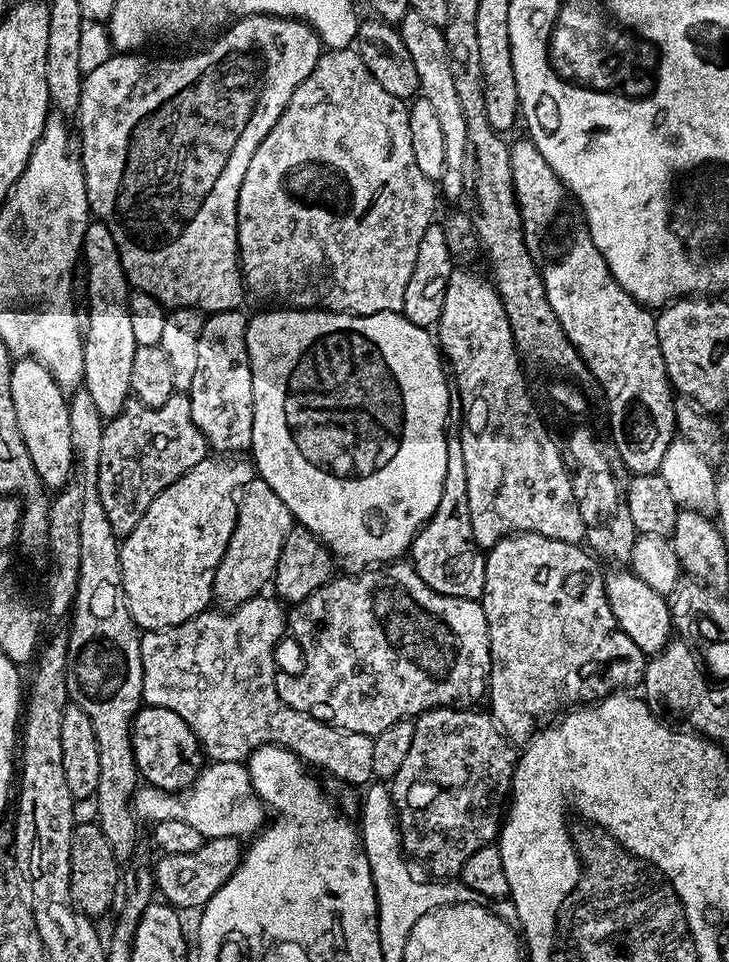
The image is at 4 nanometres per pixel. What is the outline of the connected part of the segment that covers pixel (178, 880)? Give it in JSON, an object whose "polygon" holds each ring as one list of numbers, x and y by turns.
{"polygon":[[235,836,205,840,194,854,161,855,155,861,155,887,159,895,177,910,203,909,210,897,234,874,242,859,242,844]]}

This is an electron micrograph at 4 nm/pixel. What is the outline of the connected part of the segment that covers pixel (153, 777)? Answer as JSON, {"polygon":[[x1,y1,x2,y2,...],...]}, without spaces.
{"polygon":[[141,706,132,719,132,749,139,779,163,792,182,792,196,781,197,771,206,764,200,739,174,714,174,710]]}

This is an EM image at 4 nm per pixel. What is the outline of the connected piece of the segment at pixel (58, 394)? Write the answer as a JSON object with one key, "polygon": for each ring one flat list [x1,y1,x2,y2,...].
{"polygon":[[17,359,12,365,10,374,10,398,14,398,14,414,18,418,18,430,22,434,22,442,26,442,26,450,30,454,30,462,34,462,34,470,40,475,40,482,48,490,59,490,69,483,74,472,74,453,70,442,70,410,69,397,65,389,54,382,50,370,37,360]]}

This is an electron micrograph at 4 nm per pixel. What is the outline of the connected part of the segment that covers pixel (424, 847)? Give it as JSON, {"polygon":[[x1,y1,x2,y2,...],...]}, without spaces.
{"polygon":[[475,707,431,708,429,712,415,717,416,729,410,754,406,754,402,770,398,770,396,777,390,781,404,851,417,861,425,860,436,878,459,877,462,866,466,866,466,858,499,837,506,801,512,790,517,749,512,749,515,747,487,711,475,712,472,708]]}

